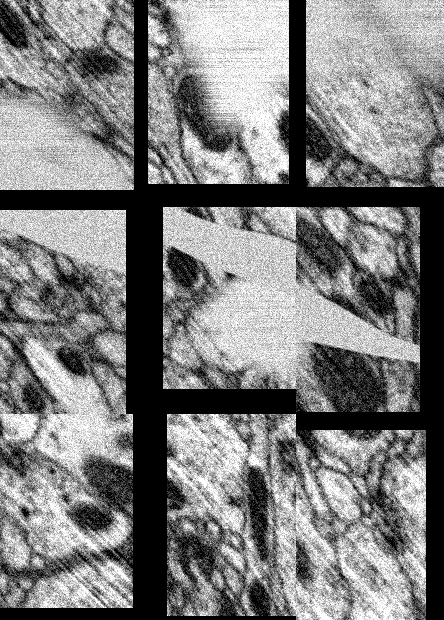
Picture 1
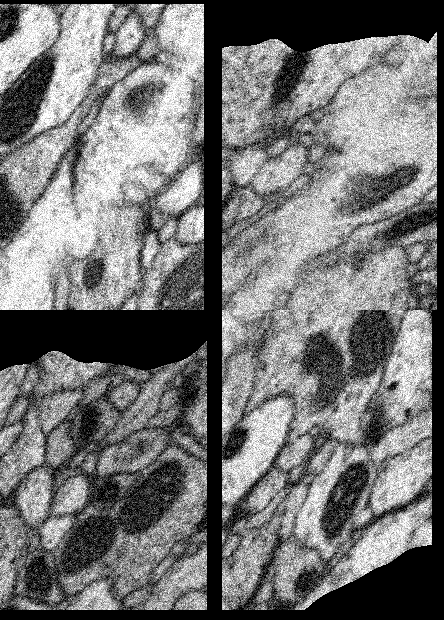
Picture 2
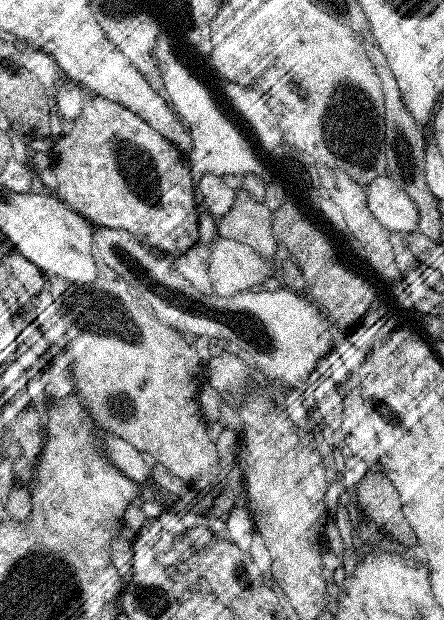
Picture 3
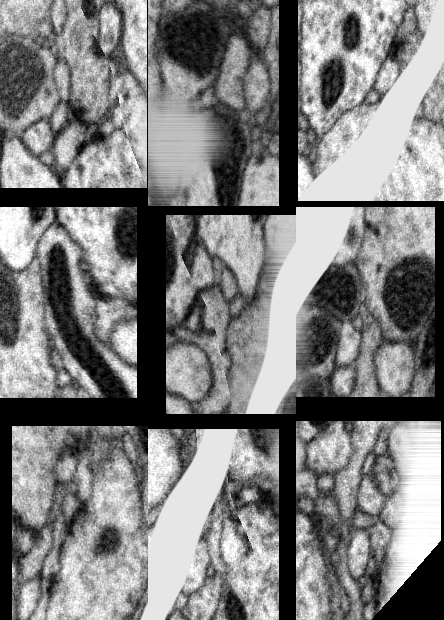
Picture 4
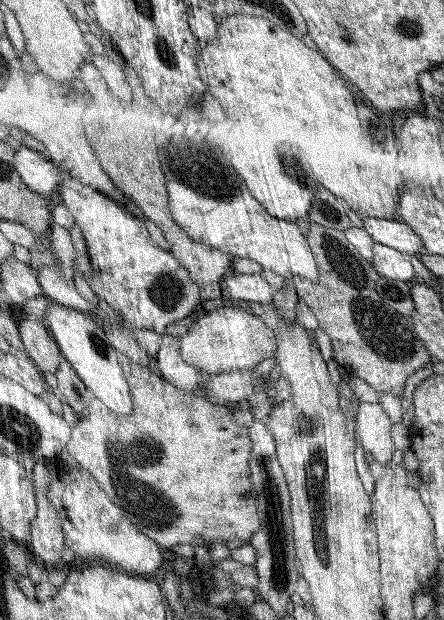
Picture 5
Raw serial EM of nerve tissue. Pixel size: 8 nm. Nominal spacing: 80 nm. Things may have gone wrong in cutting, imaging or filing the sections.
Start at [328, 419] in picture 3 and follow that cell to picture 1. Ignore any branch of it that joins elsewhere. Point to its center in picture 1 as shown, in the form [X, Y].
[343, 499]

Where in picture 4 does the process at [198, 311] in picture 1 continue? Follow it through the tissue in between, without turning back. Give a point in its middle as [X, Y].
[185, 372]

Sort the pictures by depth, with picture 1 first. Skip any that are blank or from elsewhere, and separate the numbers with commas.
1, 5, 2, 4, 3

